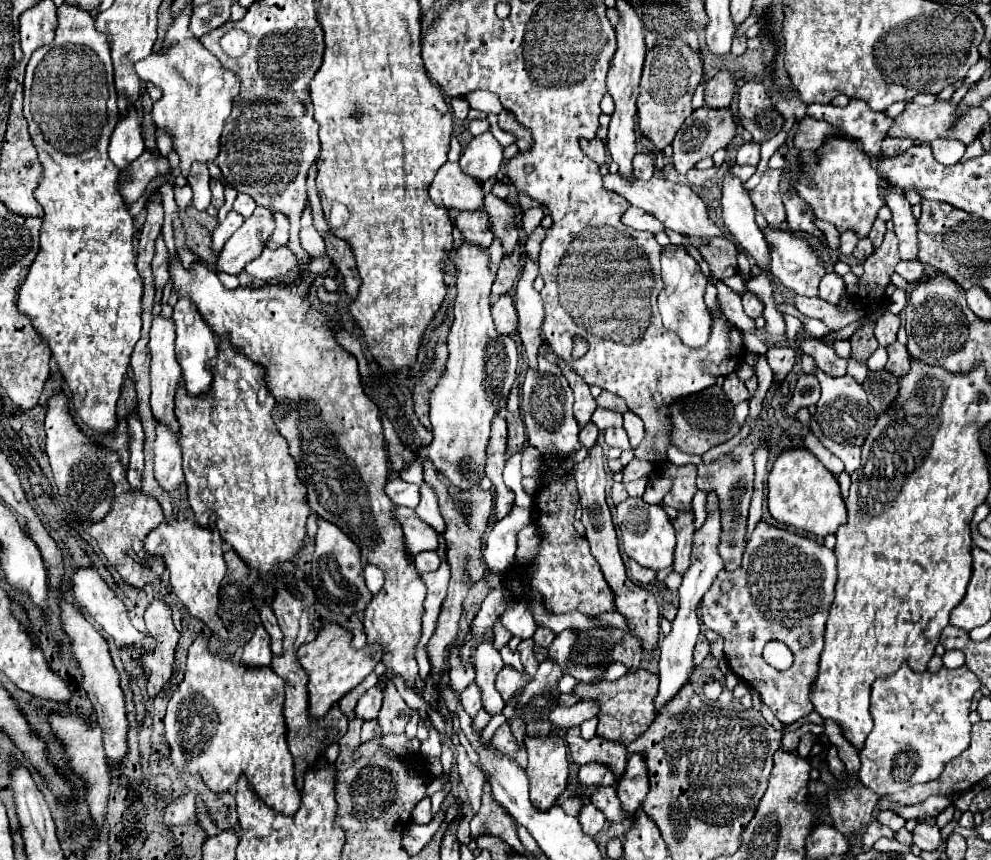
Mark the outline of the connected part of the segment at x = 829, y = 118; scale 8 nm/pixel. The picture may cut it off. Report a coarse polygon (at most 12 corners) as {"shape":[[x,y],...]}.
{"shape":[[851,99],[845,107],[807,105],[807,115],[861,139],[871,159],[893,119]]}

